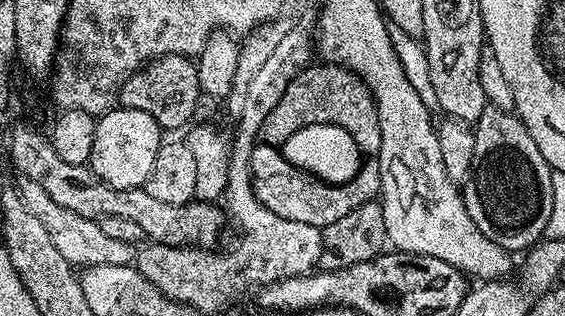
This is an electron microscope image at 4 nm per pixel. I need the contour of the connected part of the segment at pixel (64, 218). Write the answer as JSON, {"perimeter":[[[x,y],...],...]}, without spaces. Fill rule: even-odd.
{"perimeter":[[[22,179],[20,181],[19,195],[23,203],[29,208],[31,214],[43,222],[44,229],[51,234],[55,244],[55,250],[63,254],[63,258],[72,266],[88,266],[91,264],[106,264],[107,266],[123,266],[133,264],[135,260],[135,248],[132,243],[119,238],[111,238],[100,229],[96,219],[81,217],[74,210],[59,206],[47,194],[46,190],[39,186],[38,182]]]}

